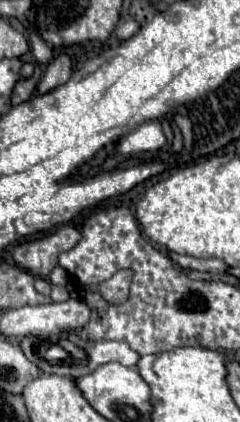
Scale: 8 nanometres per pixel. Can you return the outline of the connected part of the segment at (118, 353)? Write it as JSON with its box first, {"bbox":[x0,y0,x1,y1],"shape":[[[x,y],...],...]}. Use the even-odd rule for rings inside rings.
{"bbox":[85,341,141,371],"shape":[[[95,341],[85,347],[87,353],[87,369],[95,371],[99,365],[117,361],[125,367],[135,367],[137,361],[141,359],[137,351],[133,351],[127,343],[123,341]]]}

